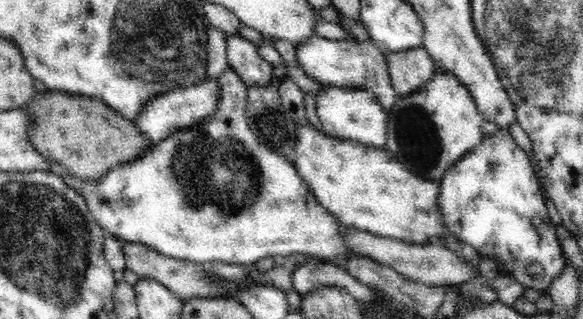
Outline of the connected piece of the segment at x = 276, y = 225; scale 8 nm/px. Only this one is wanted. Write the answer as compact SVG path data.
M229 66L216 78L218 79L218 86L221 87L221 99L217 112L199 124L192 125L192 127L181 129L181 131L174 132L172 136L165 137L161 142L155 143L153 148L146 154L138 156L130 163L117 165L112 168L106 175L102 176L100 180L88 180L84 182L82 196L86 200L89 210L92 212L94 219L106 231L110 232L116 239L130 243L142 244L162 255L174 257L174 259L182 259L192 261L197 264L204 264L209 266L216 261L222 263L238 263L240 265L248 265L254 263L259 259L272 257L286 257L292 256L295 253L300 253L306 256L312 256L312 259L324 261L324 263L334 263L341 265L342 260L350 260L356 256L348 245L345 245L344 229L341 229L341 222L334 217L332 213L328 213L318 202L317 197L310 193L309 186L298 175L297 169L294 167L292 161L284 156L278 155L278 152L270 151L262 142L257 140L253 131L249 128L248 118L246 117L246 102L249 87L242 82L241 77L230 69Z

